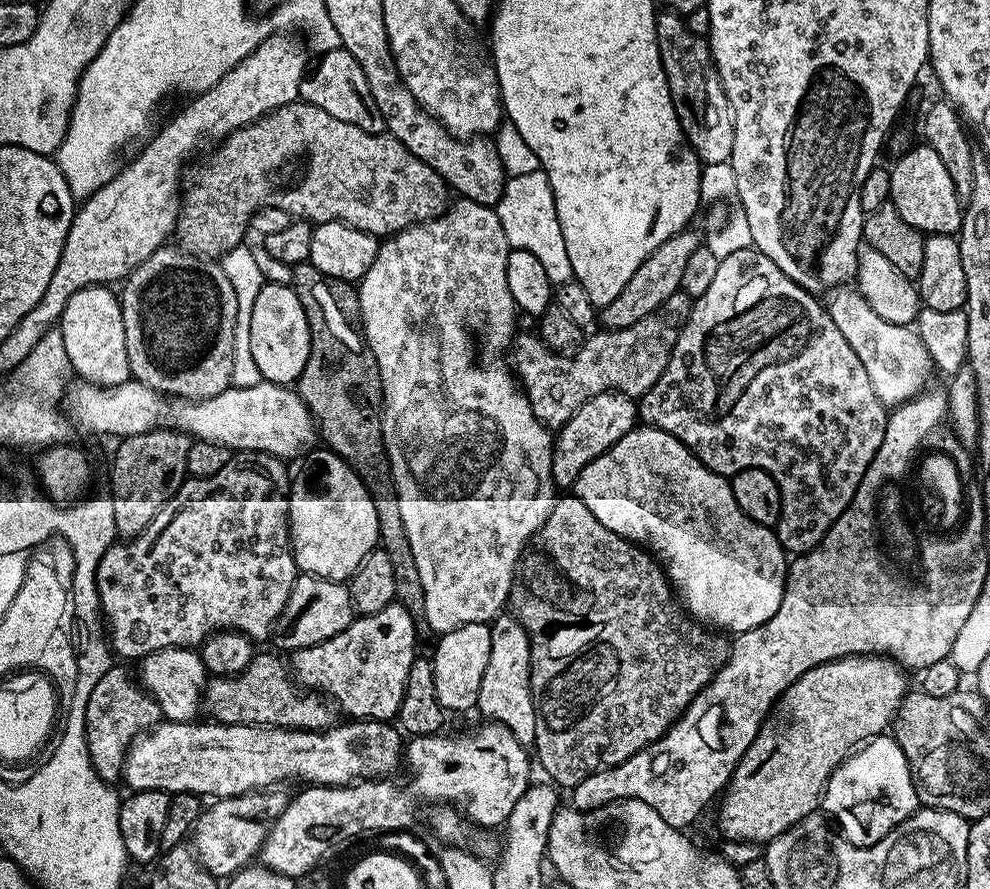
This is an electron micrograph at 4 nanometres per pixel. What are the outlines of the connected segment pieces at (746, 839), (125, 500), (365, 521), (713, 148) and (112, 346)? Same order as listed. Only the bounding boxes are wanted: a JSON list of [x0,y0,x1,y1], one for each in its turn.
[[720,656,910,845],[112,428,192,538],[288,450,380,582],[656,10,736,165],[59,286,130,386]]

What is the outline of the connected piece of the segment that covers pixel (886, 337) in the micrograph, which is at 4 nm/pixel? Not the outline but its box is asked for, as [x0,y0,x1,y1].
[826,286,934,410]

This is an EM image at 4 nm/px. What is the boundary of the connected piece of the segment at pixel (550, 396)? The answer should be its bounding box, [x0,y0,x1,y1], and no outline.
[510,292,693,430]

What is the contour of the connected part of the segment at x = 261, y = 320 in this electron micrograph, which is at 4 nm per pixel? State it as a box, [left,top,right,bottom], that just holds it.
[250,282,312,386]

